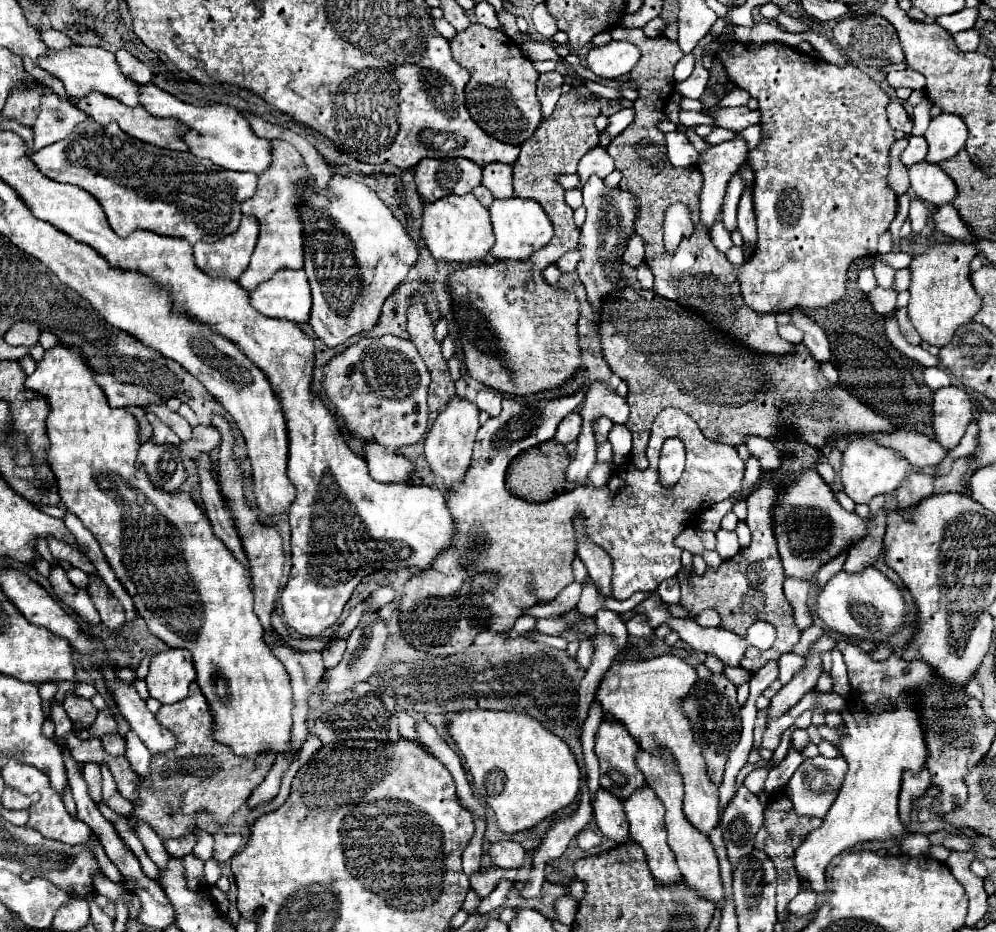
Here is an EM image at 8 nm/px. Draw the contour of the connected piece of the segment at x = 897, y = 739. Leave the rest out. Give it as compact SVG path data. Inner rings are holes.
M902 696L894 710L886 710L880 704L868 708L848 704L842 712L842 718L842 732L832 730L826 724L818 726L818 732L824 740L836 744L840 748L840 754L848 760L846 780L842 782L838 798L834 800L832 808L822 820L822 826L812 830L794 852L794 866L800 878L800 886L816 894L828 892L826 868L832 862L832 858L856 844L874 840L896 840L901 845L902 854L912 857L927 854L931 846L926 835L908 834L903 829L898 814L902 772L920 772L926 762L924 732L914 702Z

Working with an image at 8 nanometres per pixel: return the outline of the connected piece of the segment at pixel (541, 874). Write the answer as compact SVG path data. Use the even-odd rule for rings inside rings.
M584 788L584 794L580 798L580 806L578 810L564 818L564 820L558 820L544 836L540 848L534 852L534 860L532 860L532 870L530 870L530 878L522 890L522 894L540 894L542 890L542 882L546 880L546 864L550 858L558 858L562 856L562 852L566 850L568 842L580 832L584 830L584 826L590 822L592 818L592 812L586 812L586 808L592 808L590 806L590 798L588 798L588 790Z

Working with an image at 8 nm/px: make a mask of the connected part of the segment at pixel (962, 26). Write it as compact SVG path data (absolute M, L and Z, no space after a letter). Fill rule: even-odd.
M964 8L950 16L940 16L936 22L946 28L950 34L958 34L962 30L970 30L978 18L978 8Z

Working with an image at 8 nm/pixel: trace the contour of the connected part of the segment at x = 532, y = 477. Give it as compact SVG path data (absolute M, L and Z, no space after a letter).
M548 440L546 444L538 444L522 454L518 454L508 472L506 472L506 488L510 490L510 494L528 500L528 502L546 502L552 500L568 490L574 488L574 484L566 482L564 478L564 470L570 464L570 452L566 450L564 444L558 444L556 440Z

